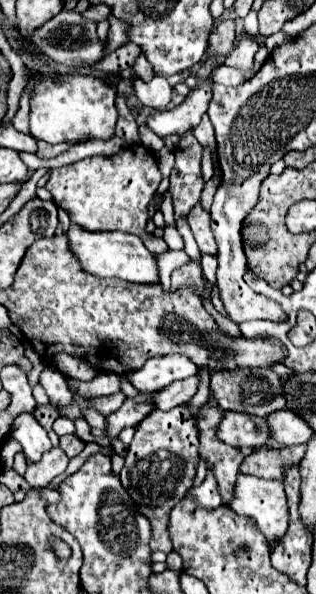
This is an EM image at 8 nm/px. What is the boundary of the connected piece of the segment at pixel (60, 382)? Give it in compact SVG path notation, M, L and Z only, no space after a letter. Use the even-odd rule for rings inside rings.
M45 368L41 378L39 378L39 384L45 388L47 396L51 398L51 404L55 404L55 402L65 404L65 402L71 400L71 392L65 386L65 380L63 380L63 376L59 372L55 372L51 368Z

